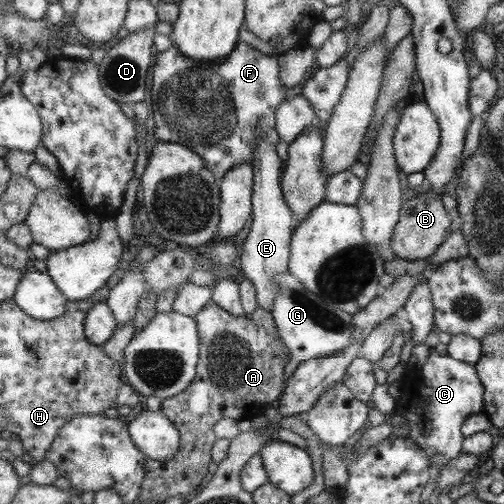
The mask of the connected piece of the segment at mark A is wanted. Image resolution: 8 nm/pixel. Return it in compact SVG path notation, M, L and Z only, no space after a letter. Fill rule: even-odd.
M212 300L195 317L202 338L197 376L185 392L164 399L162 406L162 412L171 419L172 423L175 423L182 434L182 445L179 452L175 454L175 458L167 461L147 460L145 482L143 482L139 500L143 503L147 501L165 502L171 496L189 500L199 493L199 489L210 478L209 466L213 462L211 452L218 439L214 430L217 421L224 418L232 418L236 421L252 420L259 415L273 413L286 389L286 368L291 361L292 353L278 333L272 312L260 306L255 314L235 315Z

